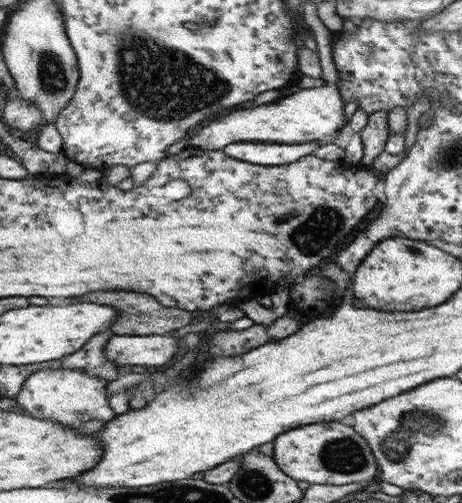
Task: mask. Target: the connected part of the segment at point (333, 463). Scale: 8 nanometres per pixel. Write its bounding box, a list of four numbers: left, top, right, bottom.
[274,422,377,485]

